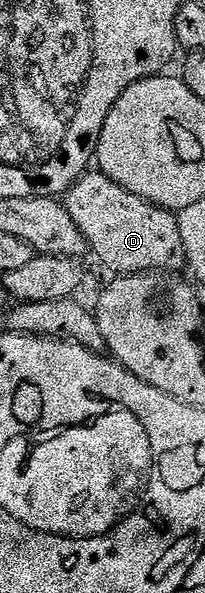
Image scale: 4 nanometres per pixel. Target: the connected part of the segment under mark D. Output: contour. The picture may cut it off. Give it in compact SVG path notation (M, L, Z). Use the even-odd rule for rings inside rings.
M89 170L77 178L63 197L62 203L64 209L70 214L70 218L74 218L74 226L78 226L78 230L82 230L84 241L88 244L91 255L96 255L106 267L113 268L113 273L127 274L129 272L151 272L153 270L160 270L165 266L171 265L168 263L170 263L176 255L179 257L181 253L183 253L184 243L182 242L182 234L180 233L180 222L169 209L159 208L156 204L151 204L148 200L144 200L140 196L135 196L132 192L127 192L121 184L114 183L112 179L105 176L104 173L99 170Z

